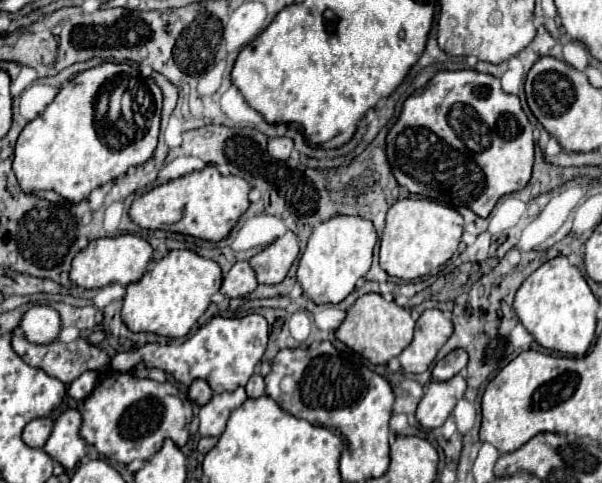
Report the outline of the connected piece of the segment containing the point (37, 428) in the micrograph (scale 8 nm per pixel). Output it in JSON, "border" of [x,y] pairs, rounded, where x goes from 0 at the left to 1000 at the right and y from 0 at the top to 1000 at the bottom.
{"border":[[[58,865],[51,870],[42,886],[38,886],[38,911],[45,923],[55,923],[55,928],[68,928],[81,899],[85,899],[85,882],[88,882],[88,870],[85,865]]]}

